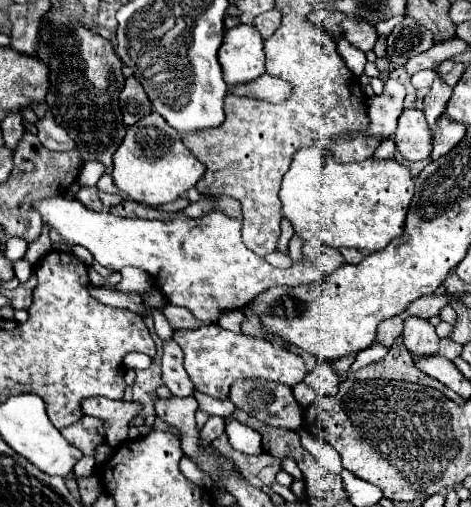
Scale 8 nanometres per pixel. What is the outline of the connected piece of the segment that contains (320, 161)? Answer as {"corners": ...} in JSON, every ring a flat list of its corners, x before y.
{"corners":[[317,147,301,149,293,157,289,171,281,183,281,203,283,217,291,221,295,235,303,239,303,255,315,259,321,253,323,245,341,249,355,247,359,251,381,251,393,239,403,235,405,215,413,199,413,177,405,165,399,165,395,159,377,161,365,159,363,163,333,163,333,157]]}

